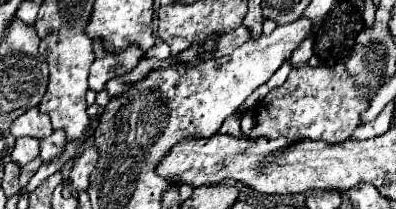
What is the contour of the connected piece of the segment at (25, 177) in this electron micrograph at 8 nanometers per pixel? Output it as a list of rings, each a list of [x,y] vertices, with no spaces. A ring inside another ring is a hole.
[[[36,158],[36,160],[32,160],[30,164],[26,164],[24,168],[22,168],[22,172],[20,172],[20,188],[24,188],[26,184],[28,184],[28,180],[36,174],[36,170],[42,166],[42,160],[40,158]]]

